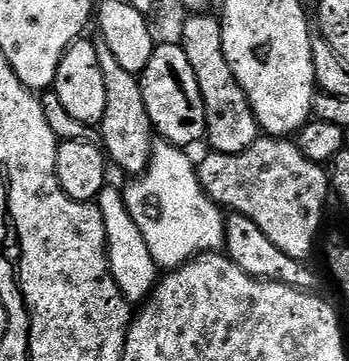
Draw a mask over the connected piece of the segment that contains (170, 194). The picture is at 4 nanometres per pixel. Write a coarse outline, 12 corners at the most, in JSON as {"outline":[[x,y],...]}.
{"outline":[[166,142],[122,189],[158,269],[225,245],[196,161]]}

